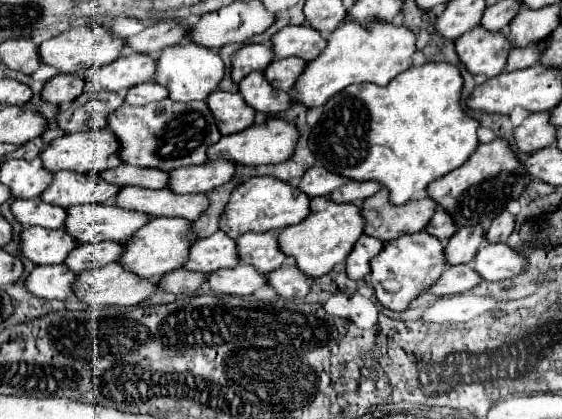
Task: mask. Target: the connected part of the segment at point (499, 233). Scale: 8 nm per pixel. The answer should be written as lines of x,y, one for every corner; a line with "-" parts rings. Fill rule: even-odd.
501,213
493,219
491,227
485,231
485,241
487,243
505,243
513,227
515,227
515,217
509,213

